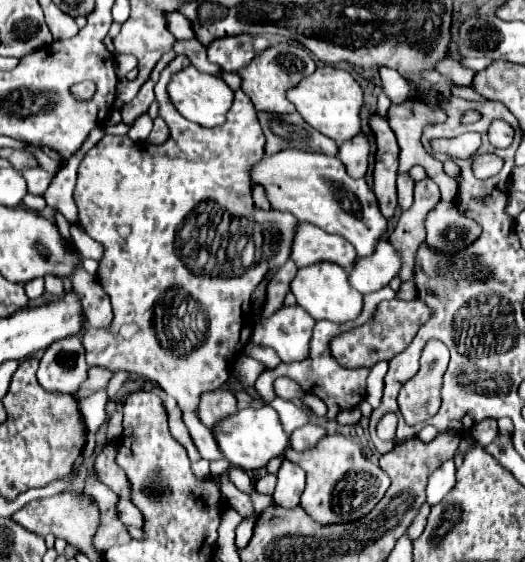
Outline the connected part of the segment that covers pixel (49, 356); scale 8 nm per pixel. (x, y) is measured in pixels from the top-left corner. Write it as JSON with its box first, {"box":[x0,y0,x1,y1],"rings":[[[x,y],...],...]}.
{"box":[37,336,89,394],"rings":[[[73,336],[53,342],[53,346],[45,350],[37,370],[37,380],[49,392],[73,394],[87,378],[87,370],[89,366],[85,364],[83,344]]]}

